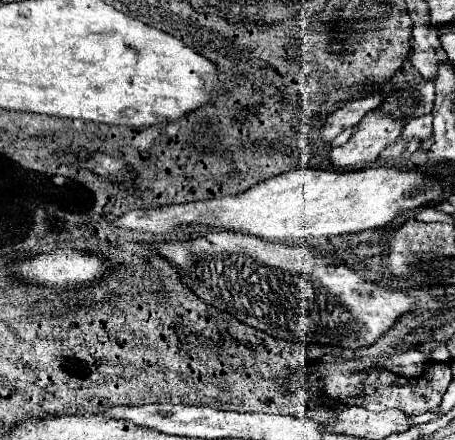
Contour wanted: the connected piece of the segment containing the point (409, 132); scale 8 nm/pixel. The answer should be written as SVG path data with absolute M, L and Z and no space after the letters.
M431 115L419 117L419 119L411 119L409 125L403 127L401 139L403 139L403 141L419 139L421 143L427 143L427 141L431 139Z

